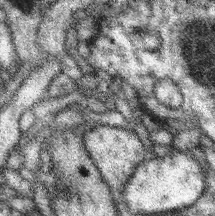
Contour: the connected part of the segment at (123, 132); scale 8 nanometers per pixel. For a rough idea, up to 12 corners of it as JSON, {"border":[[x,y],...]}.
{"border":[[99,125],[81,144],[109,191],[149,156],[144,136]]}

